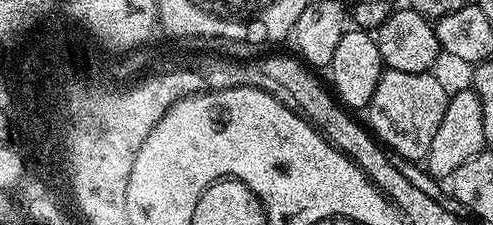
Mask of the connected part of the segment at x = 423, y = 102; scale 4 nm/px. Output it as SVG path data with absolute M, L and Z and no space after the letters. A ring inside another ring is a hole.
M388 68L381 74L377 90L373 90L373 98L365 109L368 120L366 123L370 131L396 157L404 156L407 160L422 161L429 145L433 143L433 137L437 135L437 126L441 126L441 118L445 118L448 99L449 88L446 88L435 74L405 74L405 70Z

